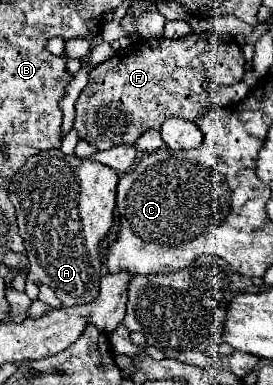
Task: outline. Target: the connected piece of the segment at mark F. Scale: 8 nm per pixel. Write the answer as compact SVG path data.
M199 32L187 34L183 42L169 38L149 38L135 40L129 48L123 48L113 54L107 62L91 68L89 84L83 88L81 96L75 102L75 122L79 138L95 146L97 150L109 150L113 146L133 146L139 136L147 130L159 130L161 124L175 116L183 120L197 120L209 106L209 86L211 84L235 84L243 80L245 74L245 58L235 40L227 40L225 34L217 32Z

